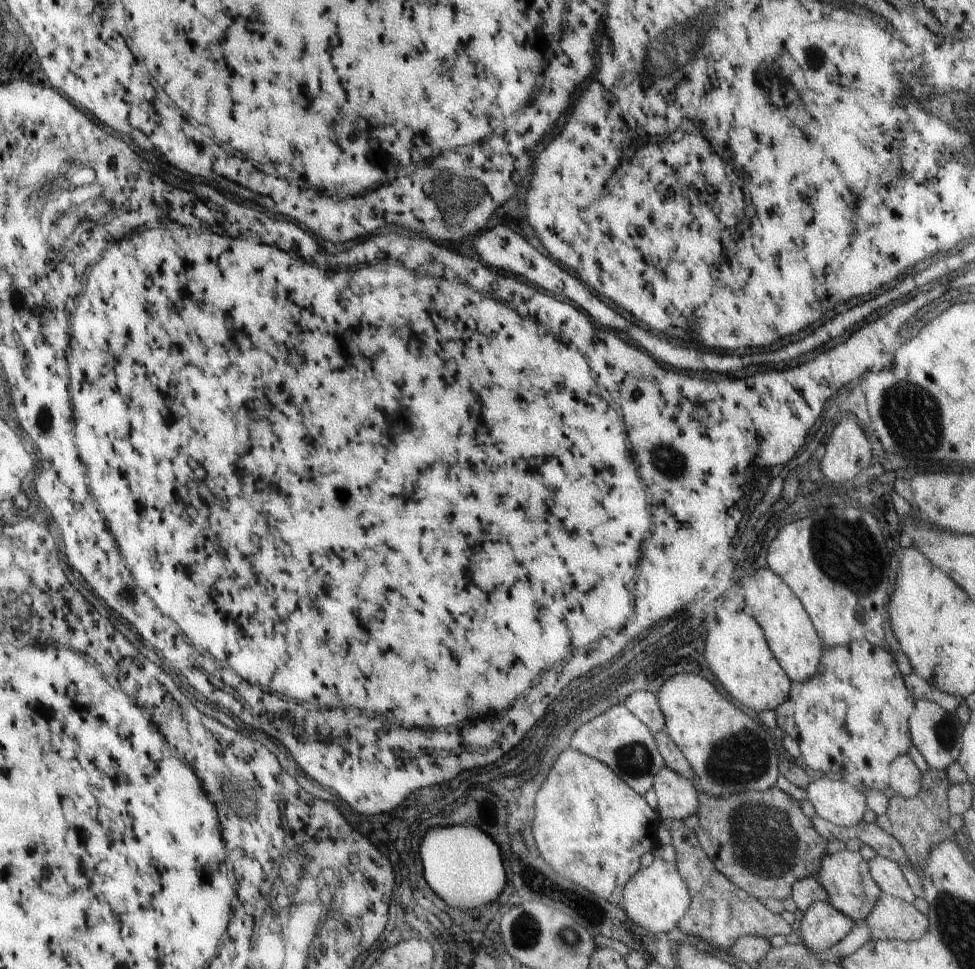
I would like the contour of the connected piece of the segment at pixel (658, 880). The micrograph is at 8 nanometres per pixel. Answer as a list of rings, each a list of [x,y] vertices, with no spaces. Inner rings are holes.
[[[654,858],[649,866],[640,868],[631,875],[622,888],[621,908],[629,920],[651,932],[667,932],[686,912],[689,895],[686,884],[674,864]]]

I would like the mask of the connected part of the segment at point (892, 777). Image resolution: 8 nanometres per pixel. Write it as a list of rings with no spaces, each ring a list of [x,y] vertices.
[[[908,753],[899,755],[891,761],[888,768],[888,786],[897,795],[914,797],[921,788],[922,774],[915,767]]]

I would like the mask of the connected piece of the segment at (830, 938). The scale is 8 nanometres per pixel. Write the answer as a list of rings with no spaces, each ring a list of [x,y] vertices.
[[[814,902],[803,912],[797,929],[801,944],[813,951],[827,950],[855,926],[850,918],[831,908],[827,902]]]

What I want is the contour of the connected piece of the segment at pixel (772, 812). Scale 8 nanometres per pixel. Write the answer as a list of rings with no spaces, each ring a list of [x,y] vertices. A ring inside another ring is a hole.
[[[775,784],[762,791],[743,791],[732,795],[721,797],[710,797],[705,793],[698,792],[698,806],[697,806],[698,824],[693,829],[694,835],[698,840],[699,846],[711,861],[711,864],[721,873],[733,886],[744,890],[749,896],[755,897],[760,901],[765,898],[774,898],[782,901],[784,898],[790,896],[791,885],[803,877],[815,877],[818,871],[821,857],[826,853],[827,841],[821,837],[815,829],[811,826],[811,821],[808,816],[805,816],[801,810],[798,800],[790,797],[785,792],[778,789]]]

